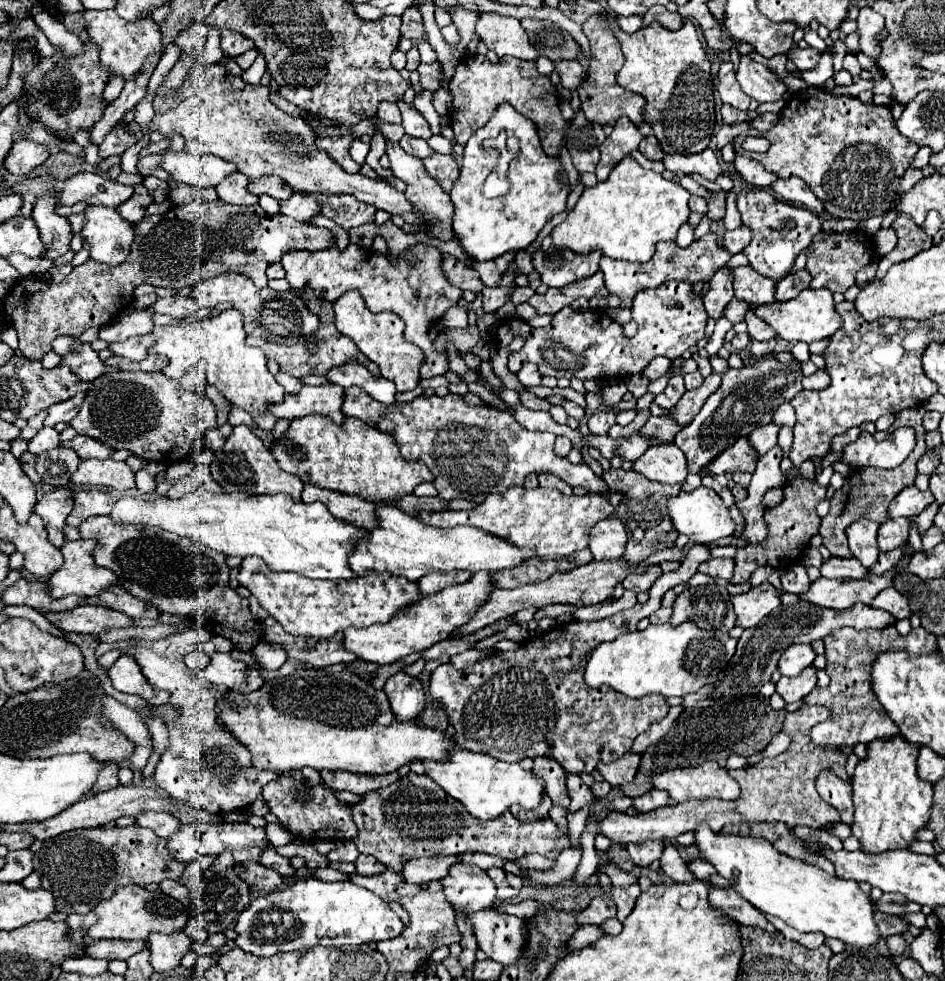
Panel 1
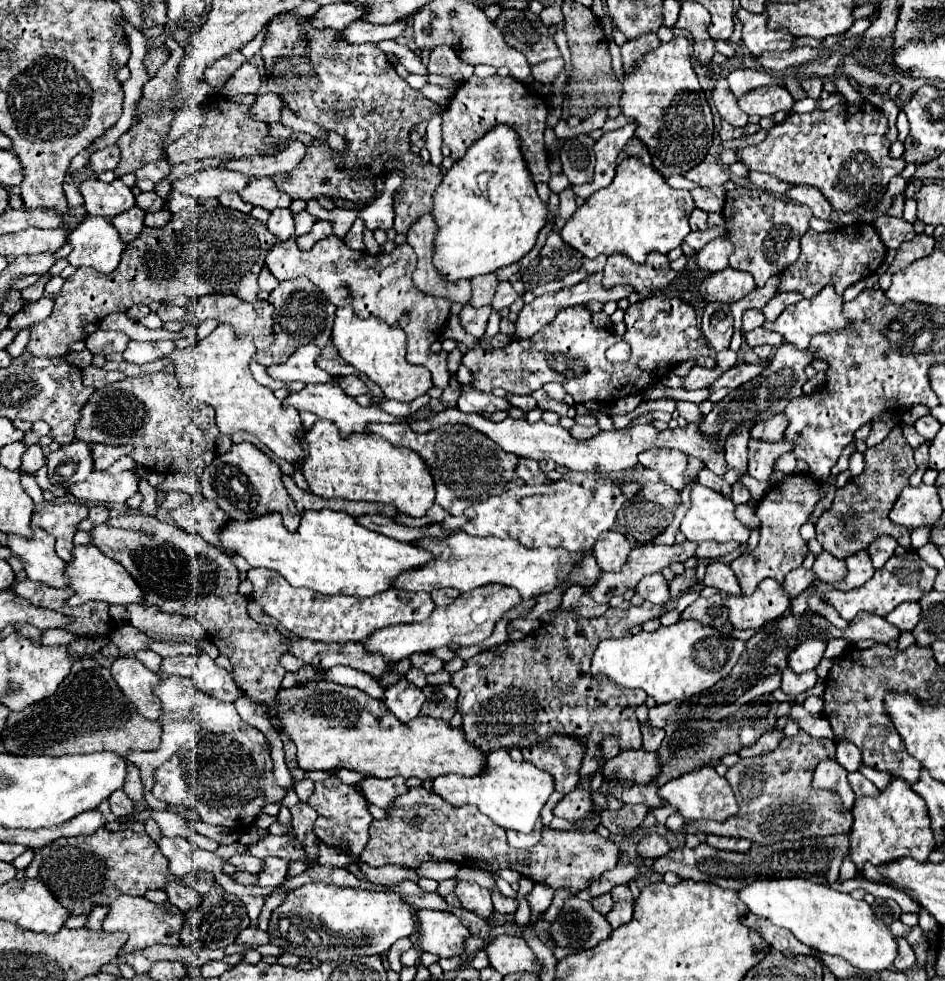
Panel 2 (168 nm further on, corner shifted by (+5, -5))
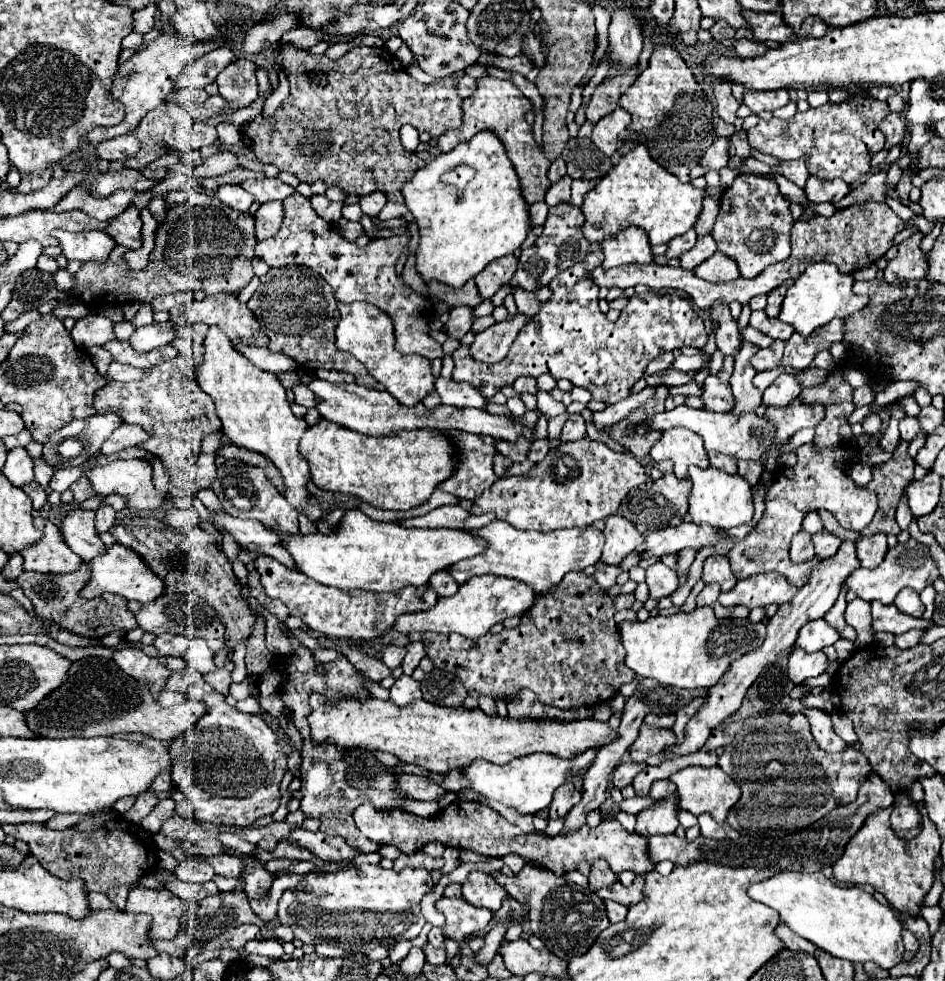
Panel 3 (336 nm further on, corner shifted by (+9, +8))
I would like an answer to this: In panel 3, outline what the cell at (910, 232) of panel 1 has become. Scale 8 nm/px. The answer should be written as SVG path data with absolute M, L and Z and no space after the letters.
M915 231L907 241L899 245L895 259L891 259L883 271L885 281L899 281L899 279L923 279L927 271L925 253L919 247L925 233Z

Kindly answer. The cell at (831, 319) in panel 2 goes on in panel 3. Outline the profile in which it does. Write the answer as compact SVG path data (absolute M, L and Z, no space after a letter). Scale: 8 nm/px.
M833 263L809 265L805 273L795 281L795 285L787 289L779 319L783 323L789 323L799 335L807 337L813 333L815 327L821 327L835 317L849 317L861 311L869 303L869 297L857 297L851 291L851 287L853 287L853 275L839 273Z

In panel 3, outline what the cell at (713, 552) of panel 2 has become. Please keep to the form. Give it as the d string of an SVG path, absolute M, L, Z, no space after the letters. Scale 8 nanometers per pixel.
M683 549L683 551L677 553L677 555L679 555L679 567L677 567L677 573L683 573L685 569L691 567L691 563L693 563L693 559L695 559L695 553L697 553L697 549Z

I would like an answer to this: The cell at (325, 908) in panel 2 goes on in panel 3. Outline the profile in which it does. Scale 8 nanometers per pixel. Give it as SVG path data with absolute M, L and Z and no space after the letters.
M361 865L361 867L347 867L339 873L307 873L295 889L287 889L279 899L277 919L281 925L287 925L295 931L297 939L305 945L309 943L327 943L347 951L361 951L361 949L375 949L379 945L387 947L403 939L415 939L425 925L421 919L419 901L425 893L433 889L433 881L427 869L403 869L395 873L393 869L383 869L379 865Z

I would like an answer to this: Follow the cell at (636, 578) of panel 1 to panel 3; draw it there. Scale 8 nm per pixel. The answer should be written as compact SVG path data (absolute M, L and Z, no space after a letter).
M655 563L647 567L647 587L649 587L649 597L661 599L669 597L679 585L679 577L673 569L665 567L663 563Z

